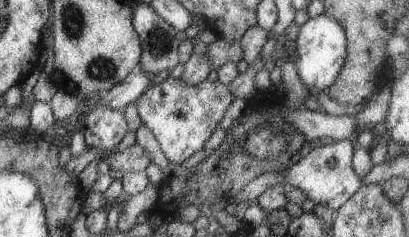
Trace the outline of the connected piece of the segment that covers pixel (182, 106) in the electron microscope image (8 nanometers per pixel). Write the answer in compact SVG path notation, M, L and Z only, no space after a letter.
M213 75L203 80L202 83L194 85L188 85L182 83L181 79L169 77L155 86L151 85L139 98L134 100L134 103L141 122L154 134L166 158L171 164L177 164L185 162L192 154L203 149L205 142L211 138L211 134L215 132L217 124L221 122L235 98L230 86L219 82Z

